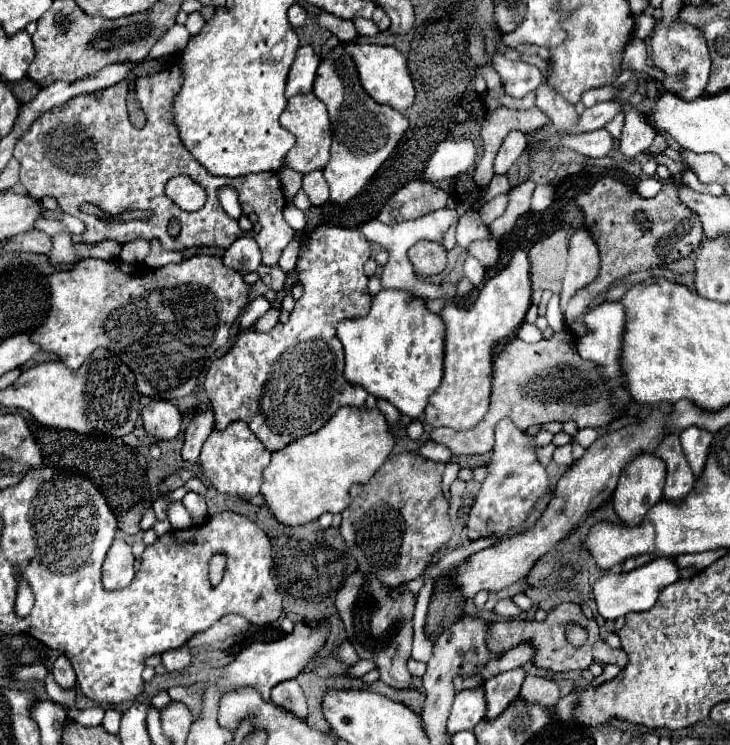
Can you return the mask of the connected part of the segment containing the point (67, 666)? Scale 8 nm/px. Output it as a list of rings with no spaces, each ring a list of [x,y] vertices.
[[[58,656],[58,658],[54,660],[52,672],[54,672],[56,682],[58,682],[64,690],[76,688],[76,674],[66,656]]]

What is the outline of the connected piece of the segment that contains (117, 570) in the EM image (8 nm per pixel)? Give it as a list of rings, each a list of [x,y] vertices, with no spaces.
[[[114,540],[104,566],[102,566],[102,586],[104,590],[120,590],[126,588],[134,578],[134,556],[130,552],[130,546],[124,540]]]

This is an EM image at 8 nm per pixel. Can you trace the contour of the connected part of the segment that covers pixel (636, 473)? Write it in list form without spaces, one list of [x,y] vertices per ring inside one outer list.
[[[652,454],[638,456],[638,460],[622,472],[614,492],[614,512],[622,524],[640,524],[646,512],[662,500],[664,476],[664,462]]]

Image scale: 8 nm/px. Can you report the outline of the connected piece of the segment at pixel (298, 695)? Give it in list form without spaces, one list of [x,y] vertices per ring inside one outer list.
[[[284,680],[282,684],[276,684],[272,688],[272,700],[284,708],[290,708],[290,712],[296,712],[296,716],[306,718],[306,698],[296,680]]]

